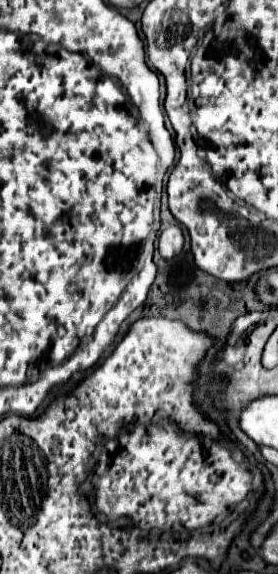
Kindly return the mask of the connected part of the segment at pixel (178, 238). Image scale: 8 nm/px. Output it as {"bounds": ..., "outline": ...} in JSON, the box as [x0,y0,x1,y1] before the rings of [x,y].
{"bounds":[159,225,183,259],"outline":[[[179,225],[167,227],[159,237],[159,253],[163,259],[171,259],[179,255],[183,249],[183,231]]]}

